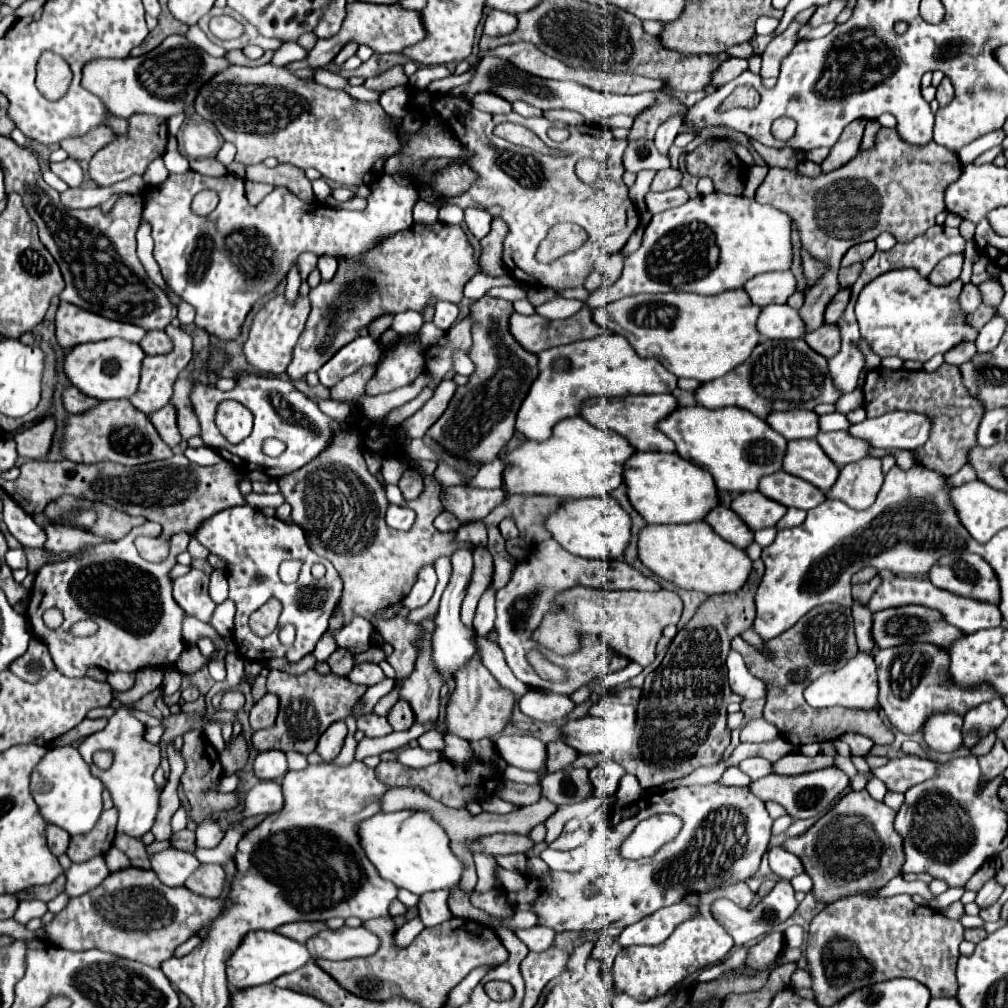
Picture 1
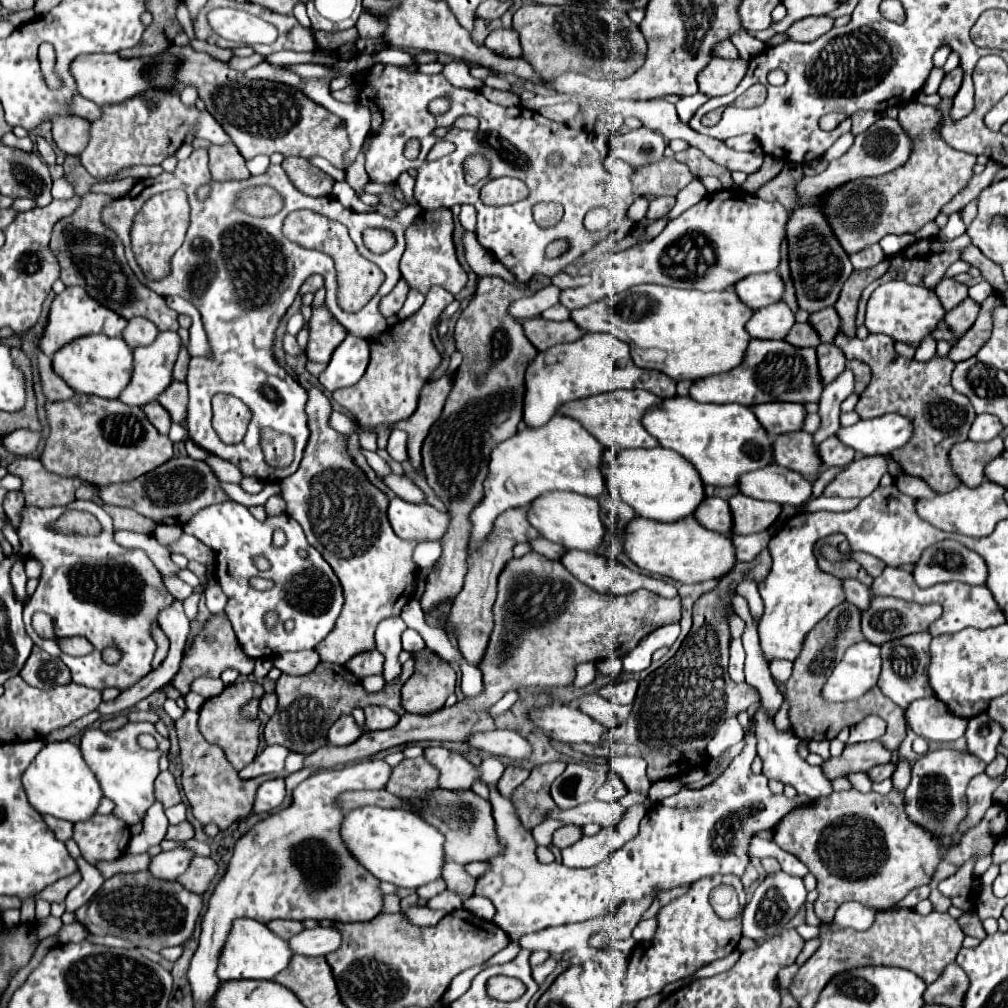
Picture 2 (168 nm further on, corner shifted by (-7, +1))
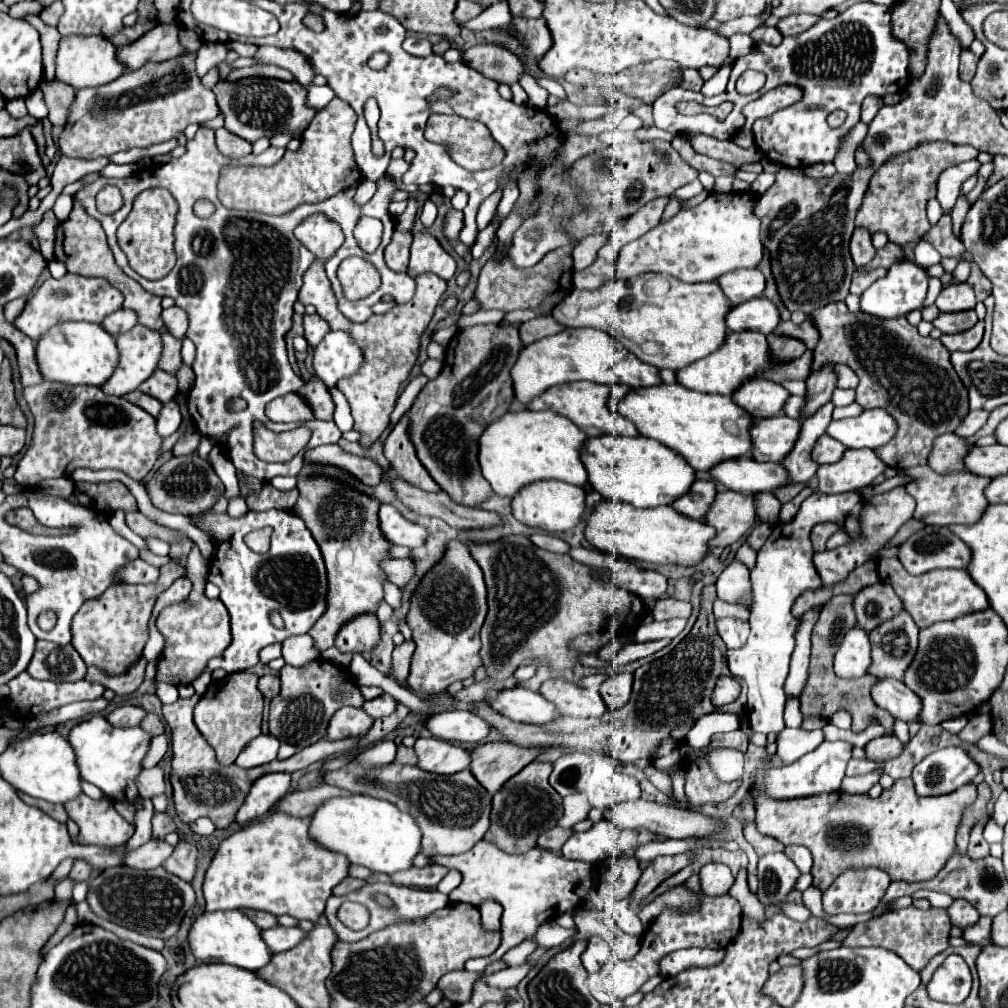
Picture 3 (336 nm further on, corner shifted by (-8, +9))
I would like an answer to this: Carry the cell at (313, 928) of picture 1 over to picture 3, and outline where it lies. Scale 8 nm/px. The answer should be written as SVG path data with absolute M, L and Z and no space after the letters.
M243 908L241 912L245 912L261 930L265 930L265 928L273 928L273 926L277 926L277 918L273 916L273 914L267 914L267 912L259 912L259 910L247 910L247 908Z

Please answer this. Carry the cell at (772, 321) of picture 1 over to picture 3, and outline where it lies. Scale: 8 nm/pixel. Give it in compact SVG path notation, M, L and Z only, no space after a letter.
M763 296L733 306L727 312L727 328L731 332L753 330L753 332L763 332L767 336L777 328L777 324L779 324L779 310L771 300Z

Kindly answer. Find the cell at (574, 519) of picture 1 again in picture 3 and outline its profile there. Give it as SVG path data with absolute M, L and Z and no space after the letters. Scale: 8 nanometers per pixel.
M539 480L531 482L531 486L523 486L519 496L511 500L513 516L531 528L543 532L565 532L571 530L585 510L585 492L581 486L573 486L561 480Z

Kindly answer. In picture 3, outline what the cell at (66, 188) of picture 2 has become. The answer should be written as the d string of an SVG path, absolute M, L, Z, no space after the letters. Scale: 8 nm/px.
M59 196L57 202L55 202L55 206L53 206L53 212L55 212L55 216L57 216L59 222L65 222L69 218L71 208L73 208L71 196Z

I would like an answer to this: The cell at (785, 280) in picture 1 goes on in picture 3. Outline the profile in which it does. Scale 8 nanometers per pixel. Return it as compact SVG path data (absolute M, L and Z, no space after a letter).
M757 268L727 272L721 278L717 278L717 284L721 286L723 294L729 298L733 306L757 298L765 290L765 278Z

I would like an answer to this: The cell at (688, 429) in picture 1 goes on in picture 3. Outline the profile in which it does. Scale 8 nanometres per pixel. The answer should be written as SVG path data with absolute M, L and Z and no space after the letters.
M659 384L651 388L631 388L623 400L613 402L613 410L631 420L639 434L653 438L681 454L693 470L709 470L731 458L751 456L751 416L737 406L731 396L691 392L681 384Z

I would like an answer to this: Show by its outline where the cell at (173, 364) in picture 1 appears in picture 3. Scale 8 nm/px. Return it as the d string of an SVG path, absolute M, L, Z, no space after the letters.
M135 326L135 330L119 334L115 340L119 350L119 366L113 370L111 380L107 380L101 390L111 396L123 396L137 390L137 386L157 368L161 336L145 326Z

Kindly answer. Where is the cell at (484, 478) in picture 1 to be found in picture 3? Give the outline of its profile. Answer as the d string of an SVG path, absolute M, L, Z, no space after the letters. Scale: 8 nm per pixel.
M381 504L379 528L383 530L383 536L387 538L387 542L391 542L395 546L415 548L415 546L421 546L427 536L427 530L405 520L391 504Z

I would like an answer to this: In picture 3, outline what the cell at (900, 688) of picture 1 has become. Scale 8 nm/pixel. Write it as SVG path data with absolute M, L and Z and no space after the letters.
M903 612L879 624L869 632L871 666L867 674L877 678L903 678L911 658L917 652L919 628L913 618Z

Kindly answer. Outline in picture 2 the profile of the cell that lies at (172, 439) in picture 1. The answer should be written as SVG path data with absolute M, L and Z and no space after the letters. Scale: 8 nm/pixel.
M150 402L150 404L142 406L142 410L144 410L144 414L148 416L148 420L154 424L154 428L160 434L168 434L172 420L170 420L170 414L158 402Z

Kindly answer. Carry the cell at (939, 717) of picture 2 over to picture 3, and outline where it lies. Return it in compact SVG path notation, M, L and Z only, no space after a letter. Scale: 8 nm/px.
M879 678L875 686L871 686L871 698L877 702L879 708L887 710L893 718L905 722L917 720L921 712L919 696L895 678Z

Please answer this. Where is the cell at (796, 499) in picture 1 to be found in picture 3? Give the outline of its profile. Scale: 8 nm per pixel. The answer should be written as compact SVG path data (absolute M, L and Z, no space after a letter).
M739 458L739 462L723 462L711 470L711 478L721 482L727 490L741 494L773 492L787 484L787 472L773 462L755 462L753 458Z

